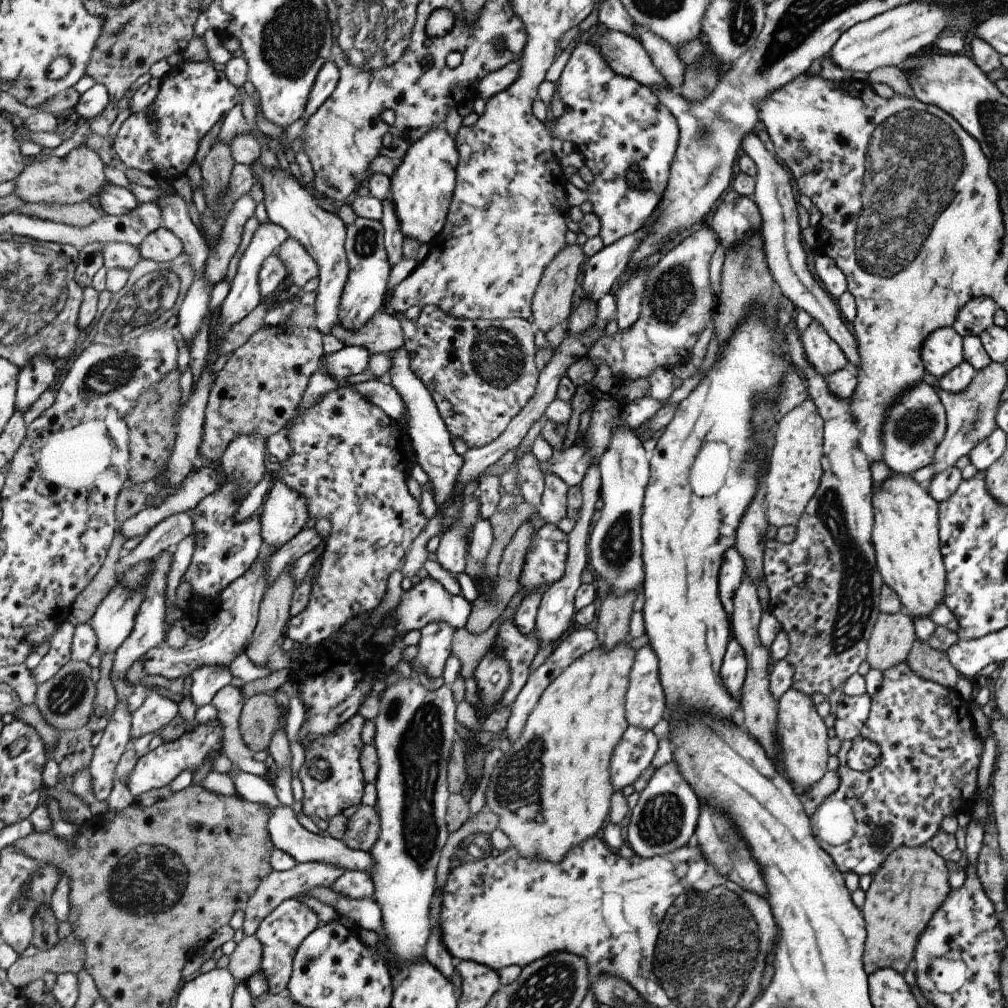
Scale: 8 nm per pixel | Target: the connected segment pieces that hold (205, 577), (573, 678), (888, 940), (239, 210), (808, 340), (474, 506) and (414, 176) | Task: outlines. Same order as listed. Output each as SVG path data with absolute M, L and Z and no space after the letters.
M241 435L231 444L221 459L222 472L225 480L213 495L204 498L197 508L188 513L194 520L194 537L197 548L184 580L187 581L193 595L197 595L205 602L214 604L221 602L222 592L239 577L242 577L259 558L262 537L261 511L243 522L236 521L240 504L249 496L269 472L267 444L263 442L263 435Z
M627 641L618 642L607 651L595 646L563 669L530 714L521 738L511 744L490 774L484 809L498 815L498 828L507 833L513 847L524 857L559 862L575 845L597 834L607 818L609 796L614 792L608 773L610 752L629 725L624 717L624 696L635 651Z
M926 844L900 846L886 856L872 874L871 886L865 891L865 904L861 906L861 918L865 920L867 932L863 950L865 974L879 968L890 968L903 974L911 966L917 937L949 892L947 874L944 858Z
M245 195L237 201L235 208L227 217L224 229L217 239L218 243L211 248L210 258L206 264L206 278L210 280L211 285L221 282L227 276L227 268L241 246L245 220L255 214L255 206L255 200Z
M811 319L799 335L805 358L820 375L827 377L847 366L845 355L837 343L815 319Z
M465 498L458 521L440 536L437 561L454 578L463 574L467 568L471 530L475 528L479 514L481 515L478 498Z
M445 123L411 145L392 176L391 185L392 201L406 238L429 245L442 232L454 200L459 159L458 142L449 136Z

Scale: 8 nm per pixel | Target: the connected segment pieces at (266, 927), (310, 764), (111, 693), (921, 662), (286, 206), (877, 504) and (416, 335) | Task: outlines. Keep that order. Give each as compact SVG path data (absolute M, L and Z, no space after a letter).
M298 897L286 900L263 920L256 937L263 944L262 968L266 972L271 993L281 995L287 992L294 973L294 960L302 942L322 924L316 911Z
M361 714L350 718L335 731L335 734L321 737L305 747L305 761L299 770L299 779L304 790L303 813L312 820L329 822L334 816L341 815L351 806L361 805L363 792L367 786L362 769L363 726L367 720Z
M111 652L100 656L99 679L95 684L98 688L97 700L94 702L94 714L90 718L87 726L95 733L99 730L104 730L106 726L111 722L111 717L117 710L117 705L120 703L117 701L117 692L115 692L115 686L111 682L112 677L112 665L115 659L116 653Z
M915 639L906 656L909 668L921 678L953 688L958 672L949 662L945 652L933 650L926 642Z
M261 163L251 165L254 178L260 183L264 193L263 205L268 218L290 232L290 236L298 240L316 258L320 266L319 284L316 289L316 299L313 304L317 311L315 328L323 334L330 334L331 328L340 324L342 294L346 282L350 278L350 266L346 251L347 229L349 226L337 216L317 204L317 199L305 186L301 186L298 178L280 167L267 168Z
M891 473L883 483L872 489L872 545L876 570L902 604L902 612L911 618L928 616L931 610L942 602L946 589L944 570L938 543L938 502L911 476L903 473Z
M435 305L424 306L423 312L417 320L409 321L404 315L401 318L404 326L403 336L405 336L405 344L403 345L409 349L409 354L411 354L411 370L424 380L431 394L435 395L440 413L443 415L452 436L465 441L469 449L483 448L503 436L515 416L532 401L538 392L540 373L537 364L535 364L535 352L538 349L538 346L535 346L535 324L519 317L514 319L456 319Z

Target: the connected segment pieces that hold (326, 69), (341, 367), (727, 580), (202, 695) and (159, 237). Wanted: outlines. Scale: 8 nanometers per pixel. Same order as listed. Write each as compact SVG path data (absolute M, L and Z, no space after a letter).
M327 61L319 71L318 78L311 91L310 100L306 106L306 112L302 116L304 122L307 122L319 107L332 96L340 81L340 68L335 62Z
M343 346L336 353L325 355L325 366L327 372L334 379L341 380L351 374L363 372L367 366L370 366L372 353L368 348L362 346Z
M733 546L725 550L723 562L717 576L718 595L722 607L730 618L733 610L732 600L736 588L741 584L744 575L744 562Z
M203 665L191 675L194 682L189 692L199 707L211 706L219 690L233 680L233 674L225 665Z
M163 226L148 234L139 247L143 259L161 264L175 260L184 253L183 241L171 229Z

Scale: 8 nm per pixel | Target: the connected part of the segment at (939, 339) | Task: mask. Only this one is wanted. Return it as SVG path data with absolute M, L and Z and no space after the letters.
M952 326L932 330L923 339L920 361L924 370L937 380L962 360L962 336Z

